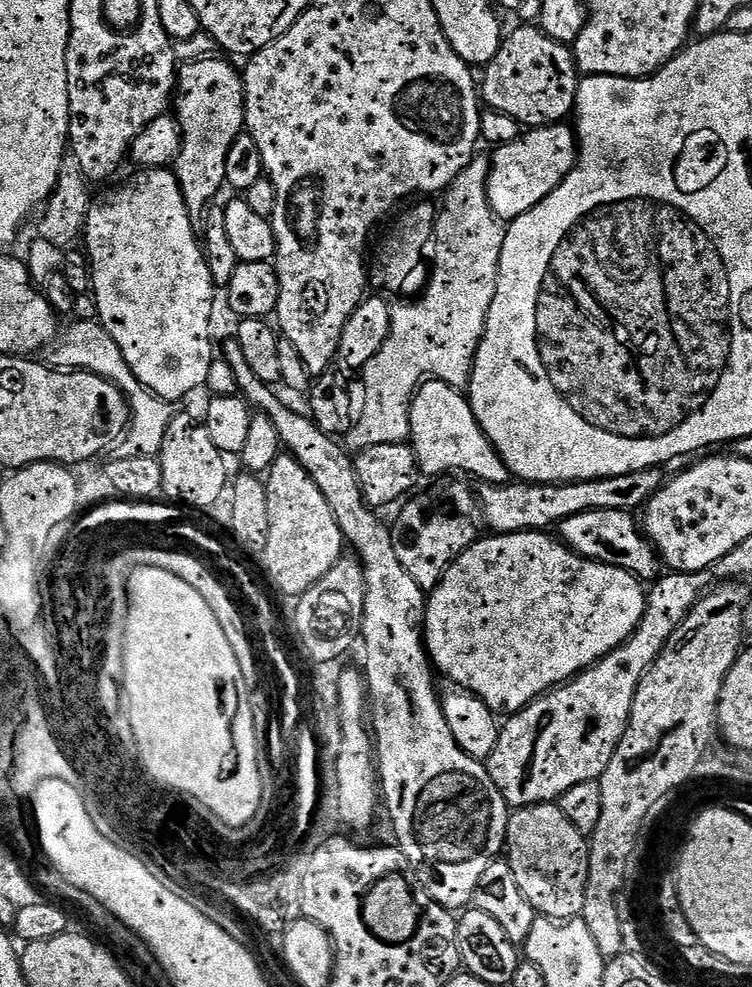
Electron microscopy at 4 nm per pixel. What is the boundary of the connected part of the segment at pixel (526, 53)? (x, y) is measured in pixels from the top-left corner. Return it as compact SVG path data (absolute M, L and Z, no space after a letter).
M522 26L518 30L508 32L503 37L498 54L486 65L483 72L483 103L491 111L510 114L510 118L514 118L525 129L547 128L549 124L559 124L573 115L578 86L582 79L582 73L576 66L573 49L548 36L538 26Z

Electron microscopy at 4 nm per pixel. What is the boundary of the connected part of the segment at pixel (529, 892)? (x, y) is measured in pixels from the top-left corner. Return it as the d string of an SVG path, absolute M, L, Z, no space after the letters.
M559 803L531 804L528 808L517 808L509 815L506 859L510 870L514 870L514 878L518 878L522 894L526 894L526 902L530 902L541 917L567 922L581 915L586 902L589 841L576 829L574 822L566 818Z

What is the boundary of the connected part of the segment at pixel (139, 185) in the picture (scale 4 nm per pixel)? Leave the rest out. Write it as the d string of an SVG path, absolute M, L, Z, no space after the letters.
M171 167L145 168L135 174L137 176L129 184L122 185L116 193L108 192L101 200L100 197L93 199L92 209L88 211L88 221L84 223L82 244L86 249L88 263L92 270L90 288L100 311L99 323L103 324L104 329L112 335L114 342L118 342L130 370L141 384L152 395L160 397L165 402L173 402L172 400L180 400L183 396L190 395L195 388L203 389L208 383L210 366L214 359L214 353L212 353L212 299L216 296L216 288L212 285L212 272L208 269L207 262L204 261L205 249L202 244L202 249L200 249L200 244L196 241L196 232L192 229L194 217L186 206L175 171Z

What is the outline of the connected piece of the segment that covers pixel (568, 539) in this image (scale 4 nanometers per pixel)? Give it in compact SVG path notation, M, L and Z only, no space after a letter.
M594 510L574 514L560 521L558 531L561 537L559 536L559 539L585 560L596 560L600 564L621 568L632 573L637 580L648 582L657 575L658 553L652 547L651 540L642 531L637 517L635 520L632 516L635 515L631 511L623 512L622 510Z

